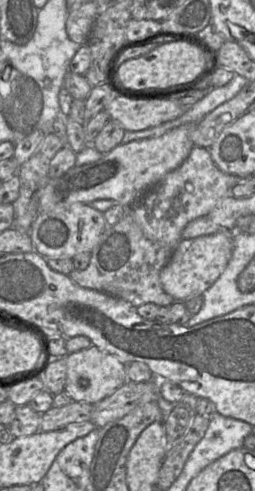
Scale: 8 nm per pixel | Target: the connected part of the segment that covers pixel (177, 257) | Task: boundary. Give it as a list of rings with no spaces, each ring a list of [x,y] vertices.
[[[229,230],[181,240],[174,248],[168,263],[160,271],[159,281],[163,290],[176,302],[202,296],[225,270],[232,256],[232,247],[232,233]]]

